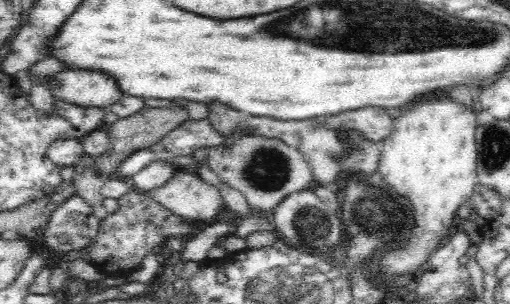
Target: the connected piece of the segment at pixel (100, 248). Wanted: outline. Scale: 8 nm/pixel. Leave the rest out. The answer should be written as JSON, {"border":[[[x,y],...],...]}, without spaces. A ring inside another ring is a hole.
{"border":[[[131,188],[128,193],[117,199],[117,209],[104,214],[100,220],[97,237],[80,250],[79,261],[95,267],[104,277],[127,277],[141,268],[144,257],[150,253],[158,256],[167,247],[169,237],[183,241],[194,236],[197,231],[194,221],[178,216]]]}

